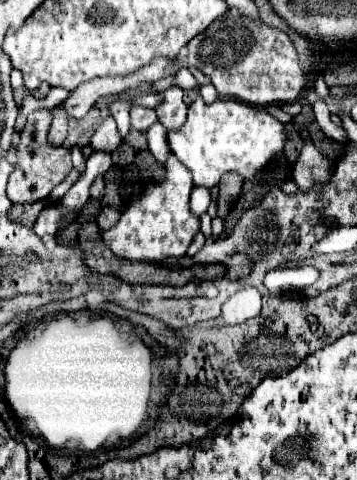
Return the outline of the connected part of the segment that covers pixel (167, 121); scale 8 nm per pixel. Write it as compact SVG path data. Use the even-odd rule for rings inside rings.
M168 88L166 92L162 92L164 102L156 108L158 114L158 122L162 126L182 126L182 122L186 122L186 104L182 100L184 90L182 88Z

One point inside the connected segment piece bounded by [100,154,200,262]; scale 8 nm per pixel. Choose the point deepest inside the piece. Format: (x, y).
(157, 223)

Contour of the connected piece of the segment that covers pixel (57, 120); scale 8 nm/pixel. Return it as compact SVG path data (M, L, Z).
M58 104L54 108L54 120L52 120L50 130L48 130L48 142L52 146L60 146L64 142L64 138L66 138L66 122L68 122L66 120L66 114L64 114L62 106Z

